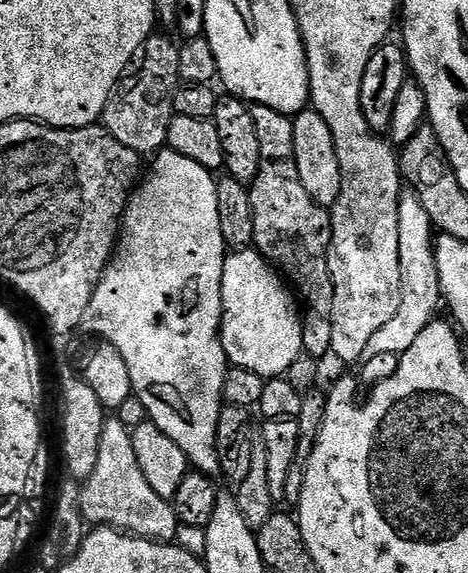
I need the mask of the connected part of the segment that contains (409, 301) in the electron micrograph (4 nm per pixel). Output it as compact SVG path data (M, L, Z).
M412 192L402 193L399 200L399 272L401 273L401 295L395 316L371 336L367 344L367 355L394 354L400 356L415 344L419 332L427 328L438 317L437 309L442 309L443 299L439 284L437 251L435 249L435 227L431 216L419 202L419 196Z

